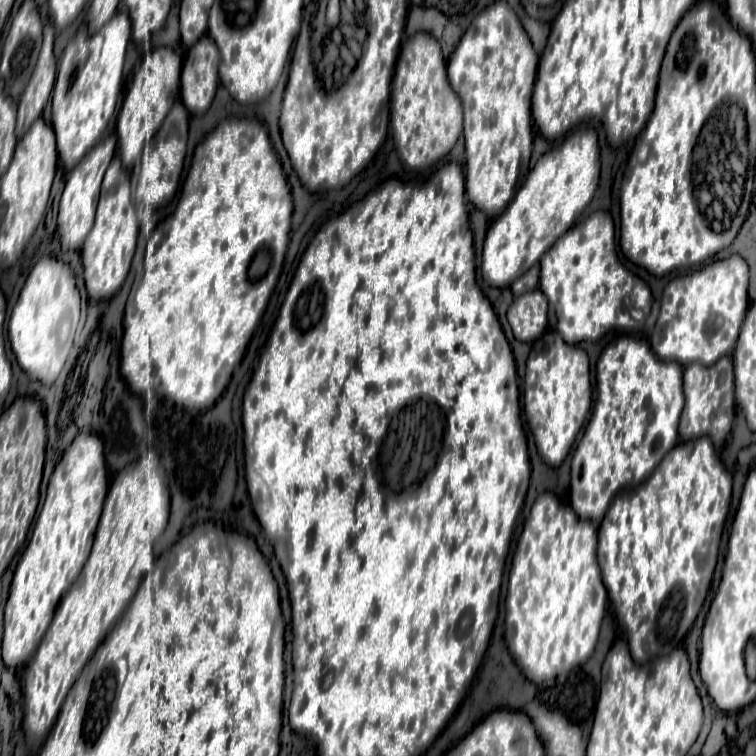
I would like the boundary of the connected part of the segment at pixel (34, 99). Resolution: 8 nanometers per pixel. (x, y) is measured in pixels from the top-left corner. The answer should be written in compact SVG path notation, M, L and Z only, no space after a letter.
M46 22L44 28L44 44L36 64L36 70L24 90L24 96L18 102L18 124L16 134L18 140L28 132L28 128L38 120L44 112L46 102L52 96L52 88L56 82L56 56L54 56L54 28Z

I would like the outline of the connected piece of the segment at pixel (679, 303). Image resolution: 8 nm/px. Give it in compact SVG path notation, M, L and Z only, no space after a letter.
M738 254L710 264L690 276L674 278L662 294L662 308L654 328L656 340L650 340L652 350L660 360L678 362L682 368L694 362L712 366L734 350L746 310L748 264Z

